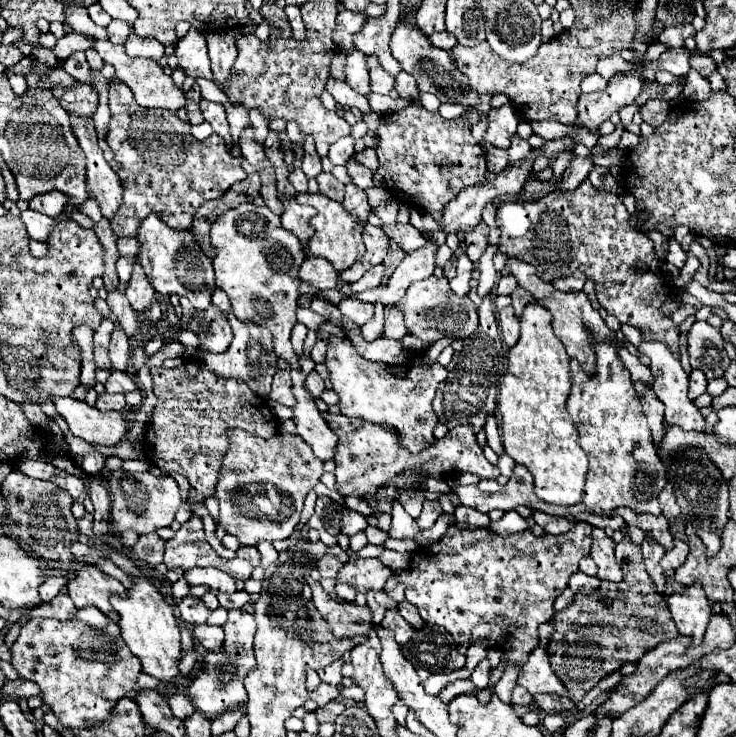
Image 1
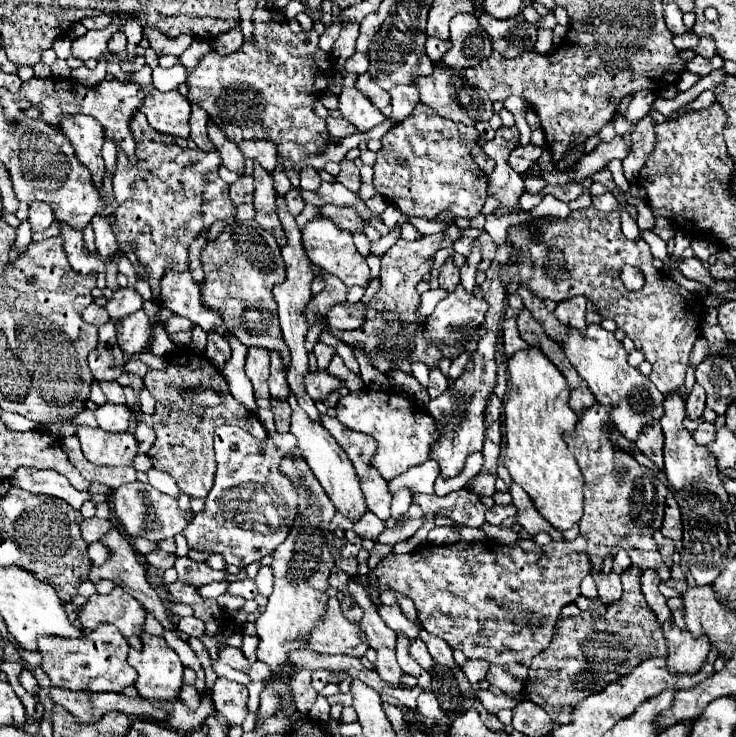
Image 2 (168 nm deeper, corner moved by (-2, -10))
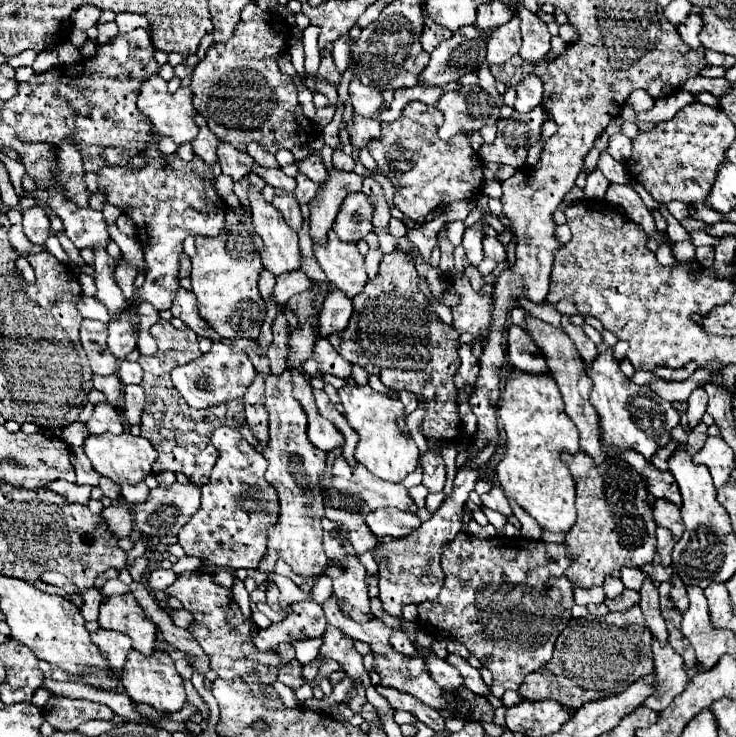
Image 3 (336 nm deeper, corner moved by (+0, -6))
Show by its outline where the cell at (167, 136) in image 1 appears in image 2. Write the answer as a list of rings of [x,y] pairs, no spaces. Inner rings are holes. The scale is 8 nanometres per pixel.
[[[141,112],[133,116],[131,132],[137,142],[139,162],[137,166],[131,166],[123,152],[117,156],[113,192],[119,208],[115,212],[117,222],[113,224],[113,230],[121,252],[129,252],[131,242],[137,242],[135,254],[139,262],[151,270],[149,284],[153,288],[153,300],[161,300],[159,282],[169,270],[187,270],[189,244],[209,230],[213,222],[227,220],[235,216],[237,210],[229,198],[229,186],[217,174],[221,166],[217,150],[213,150],[213,158],[209,152],[183,150],[175,144],[173,136],[153,132]]]

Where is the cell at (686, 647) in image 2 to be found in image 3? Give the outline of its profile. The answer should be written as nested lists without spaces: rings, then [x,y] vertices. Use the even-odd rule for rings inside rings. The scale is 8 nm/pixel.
[[[653,640],[653,656],[655,656],[655,676],[657,676],[657,692],[649,696],[643,706],[661,712],[667,708],[675,696],[679,696],[689,684],[687,666],[681,654],[677,654],[669,644],[661,646],[659,640]]]

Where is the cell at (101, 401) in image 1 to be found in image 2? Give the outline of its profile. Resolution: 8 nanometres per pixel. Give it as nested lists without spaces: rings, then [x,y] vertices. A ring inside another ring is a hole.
[[[109,402],[95,410],[99,428],[105,432],[127,432],[129,416],[131,416],[131,412],[127,406],[117,406],[117,404],[109,404]]]

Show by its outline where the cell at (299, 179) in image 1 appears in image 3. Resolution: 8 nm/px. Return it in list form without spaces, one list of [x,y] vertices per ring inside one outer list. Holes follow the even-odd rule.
[[[283,194],[283,196],[275,196],[275,198],[273,198],[273,204],[275,204],[275,208],[283,214],[283,218],[287,220],[287,224],[289,224],[295,232],[299,232],[303,218],[301,218],[301,210],[299,210],[297,198],[295,198],[293,194]]]

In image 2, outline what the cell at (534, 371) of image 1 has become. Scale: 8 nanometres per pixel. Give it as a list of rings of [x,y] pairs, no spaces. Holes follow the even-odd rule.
[[[531,346],[529,352],[513,354],[507,360],[507,372],[509,394],[503,406],[507,446],[503,466],[555,530],[569,530],[583,516],[583,474],[563,440],[563,434],[573,432],[577,424],[577,416],[567,404],[567,380],[537,346]]]

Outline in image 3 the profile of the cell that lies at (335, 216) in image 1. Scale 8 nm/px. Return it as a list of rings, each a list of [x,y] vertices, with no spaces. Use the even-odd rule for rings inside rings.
[[[329,230],[325,244],[313,244],[313,254],[335,288],[343,290],[349,298],[363,292],[367,272],[363,268],[363,256],[355,244],[343,242],[333,230]]]

